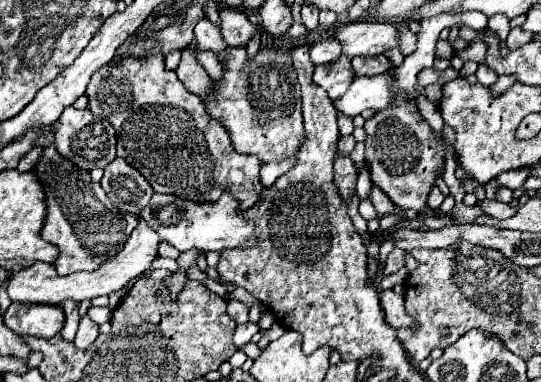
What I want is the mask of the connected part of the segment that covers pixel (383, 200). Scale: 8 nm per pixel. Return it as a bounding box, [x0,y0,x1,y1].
[369,187,397,217]

